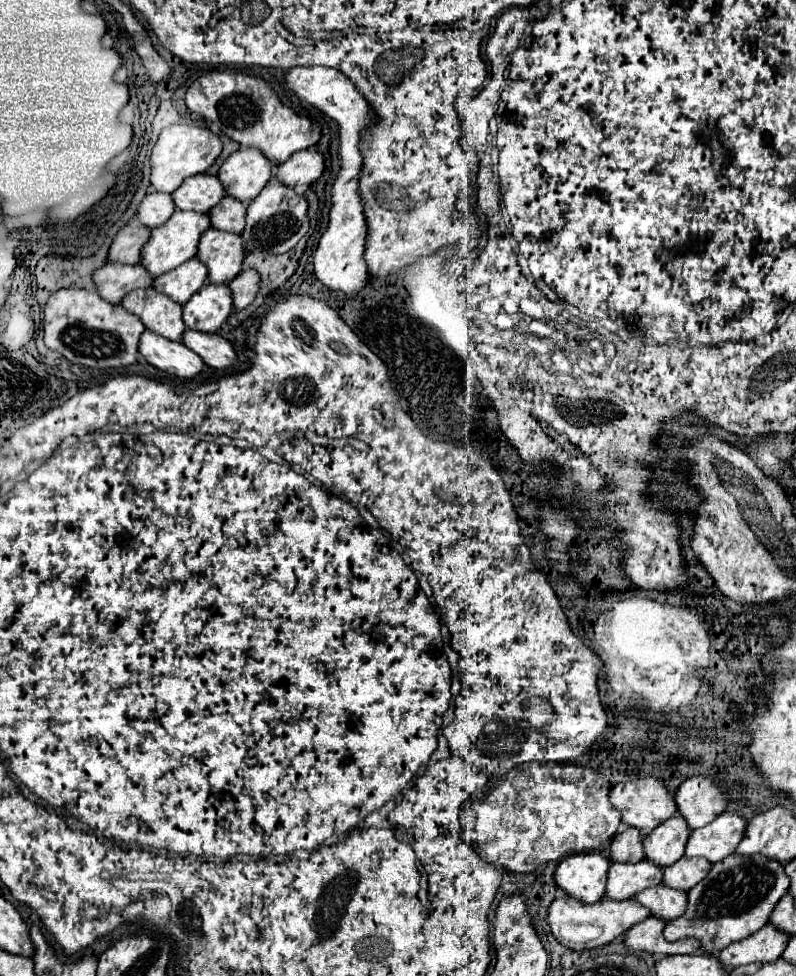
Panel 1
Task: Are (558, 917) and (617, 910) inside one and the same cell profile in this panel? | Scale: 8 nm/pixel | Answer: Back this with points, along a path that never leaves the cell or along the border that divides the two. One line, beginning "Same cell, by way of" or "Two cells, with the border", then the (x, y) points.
Same cell, by way of (611, 917)

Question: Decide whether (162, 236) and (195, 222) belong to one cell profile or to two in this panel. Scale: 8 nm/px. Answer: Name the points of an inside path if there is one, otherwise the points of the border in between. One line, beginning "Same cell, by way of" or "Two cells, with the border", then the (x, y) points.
Same cell, by way of (180, 237)

